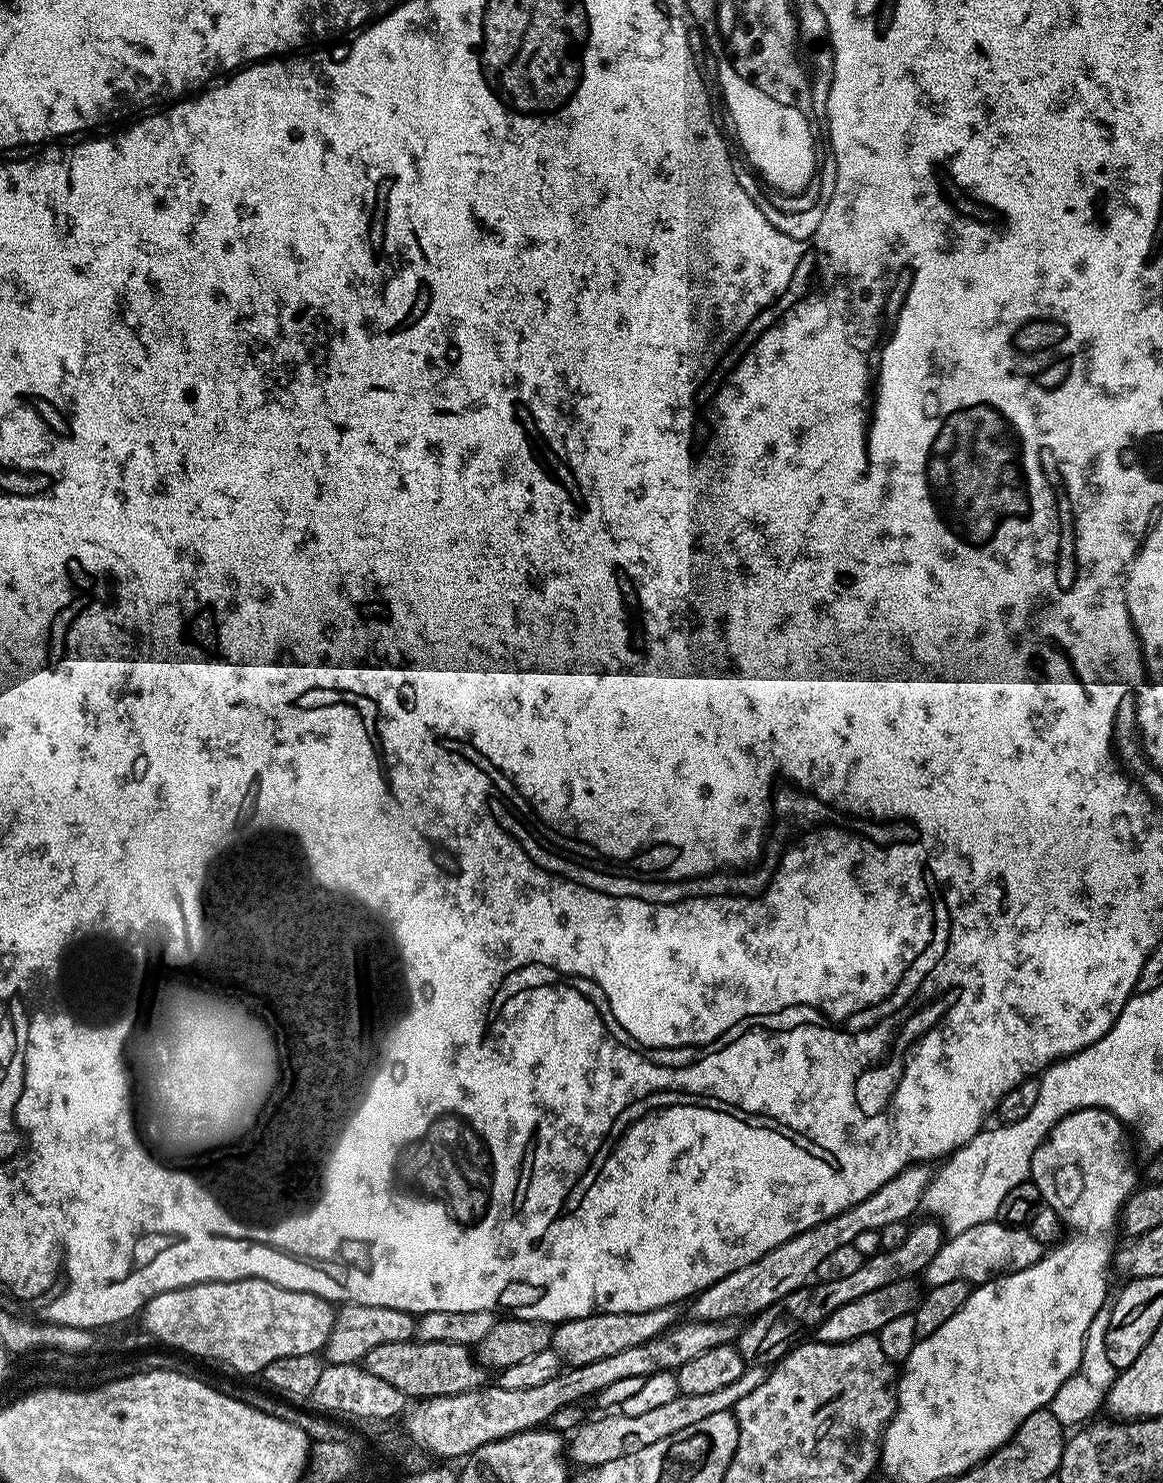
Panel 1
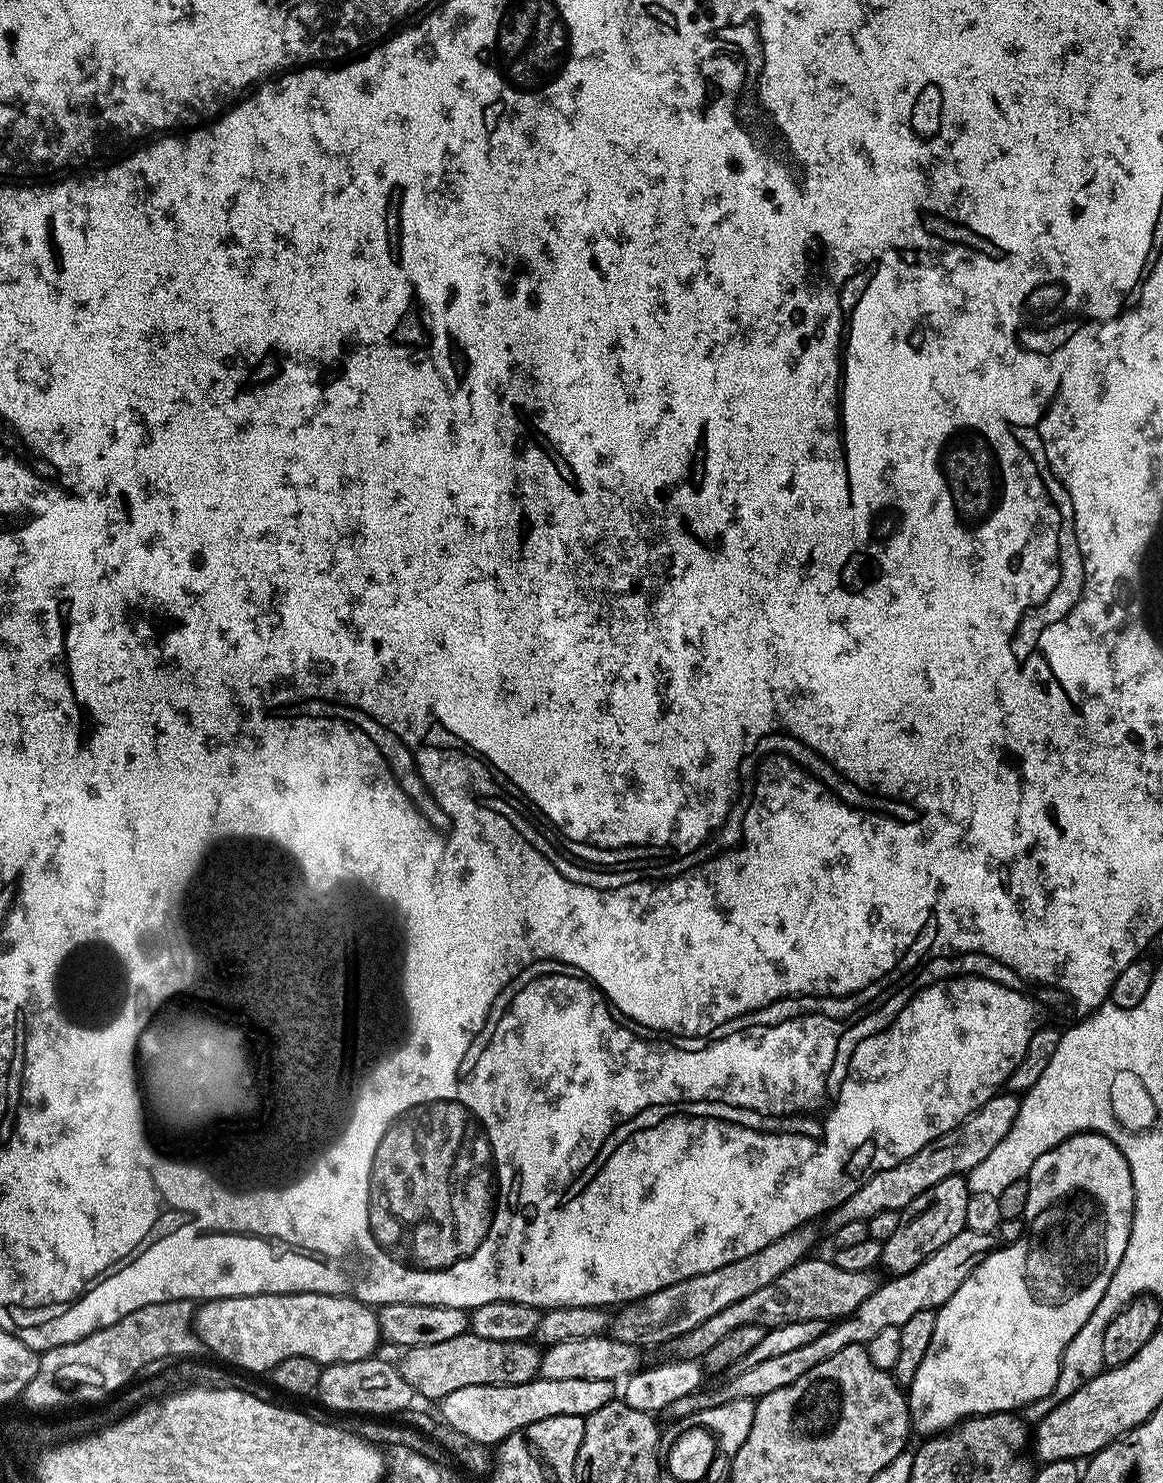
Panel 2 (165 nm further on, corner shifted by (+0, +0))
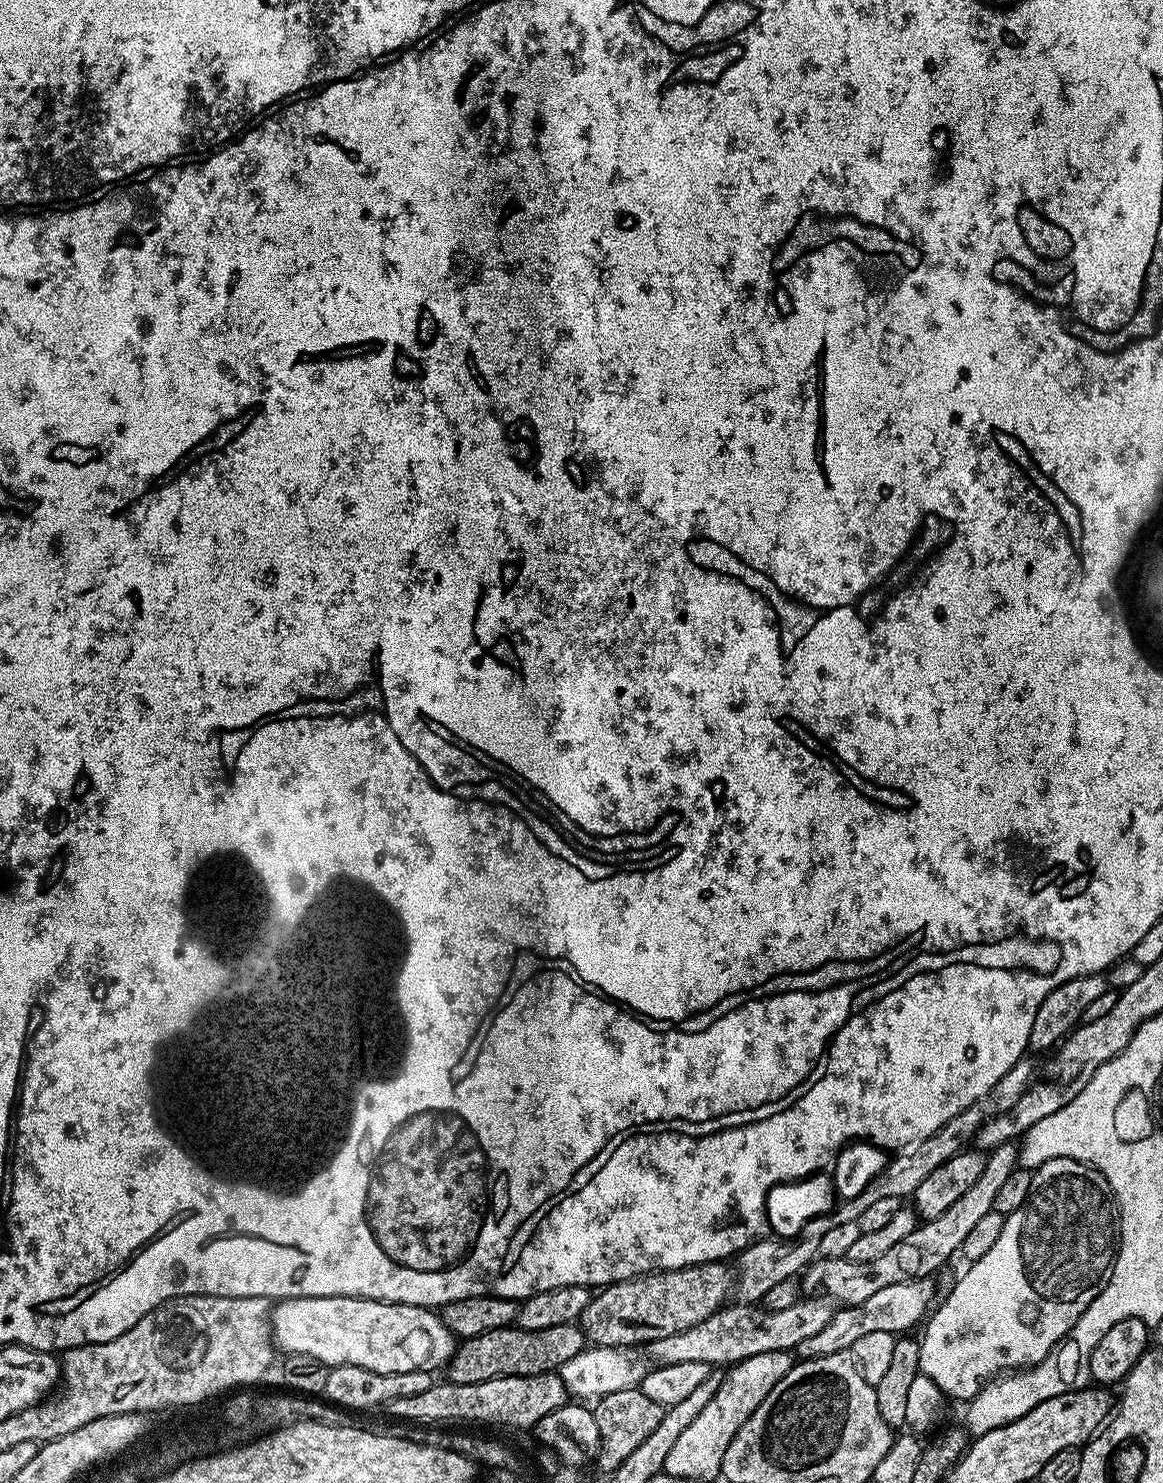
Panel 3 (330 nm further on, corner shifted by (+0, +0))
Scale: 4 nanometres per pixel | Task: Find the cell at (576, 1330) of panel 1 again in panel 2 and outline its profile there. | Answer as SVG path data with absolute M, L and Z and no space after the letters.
M812 1226L795 1228L790 1234L782 1234L770 1246L758 1250L758 1254L749 1254L747 1258L738 1258L738 1262L730 1262L730 1266L718 1266L718 1270L710 1270L706 1274L698 1274L694 1278L686 1278L674 1286L666 1286L654 1294L645 1296L627 1306L611 1317L610 1335L618 1342L626 1342L637 1346L644 1344L667 1345L677 1340L682 1334L694 1330L694 1326L702 1326L706 1318L726 1310L726 1306L734 1306L734 1302L755 1294L761 1286L766 1286L778 1278L778 1274L786 1274L790 1266L805 1259L816 1242L816 1232Z

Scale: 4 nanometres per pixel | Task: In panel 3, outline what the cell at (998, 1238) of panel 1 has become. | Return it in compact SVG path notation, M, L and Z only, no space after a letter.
M928 1278L898 1282L898 1286L885 1286L883 1290L878 1290L878 1294L866 1298L866 1302L837 1307L825 1329L818 1330L814 1338L806 1338L806 1342L802 1342L794 1349L795 1355L806 1360L813 1360L822 1358L826 1354L848 1352L854 1346L854 1342L858 1342L858 1338L878 1330L886 1330L893 1334L907 1333L912 1330L908 1328L914 1327L916 1323L919 1325L933 1307L932 1282Z

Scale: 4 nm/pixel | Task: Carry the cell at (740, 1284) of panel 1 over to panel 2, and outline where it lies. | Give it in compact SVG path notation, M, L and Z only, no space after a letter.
M997 1094L987 1100L977 1112L963 1120L954 1130L942 1134L934 1142L922 1146L918 1154L906 1158L906 1162L898 1162L898 1166L890 1166L890 1170L882 1170L874 1174L846 1202L827 1213L829 1229L835 1230L846 1226L846 1222L874 1218L874 1214L882 1214L882 1210L894 1210L910 1206L918 1194L930 1190L930 1186L938 1186L942 1178L964 1176L970 1170L978 1168L983 1160L990 1158L990 1150L1010 1134L1014 1120L1018 1118L1020 1100L1012 1094Z

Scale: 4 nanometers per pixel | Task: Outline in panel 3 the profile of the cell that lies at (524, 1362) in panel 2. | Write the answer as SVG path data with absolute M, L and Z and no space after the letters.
M579 1323L549 1326L547 1330L522 1330L518 1327L490 1330L490 1334L478 1334L478 1338L460 1340L456 1352L446 1365L447 1379L454 1384L477 1384L487 1380L496 1380L499 1376L542 1376L545 1372L556 1372L574 1354L584 1351L586 1341Z

